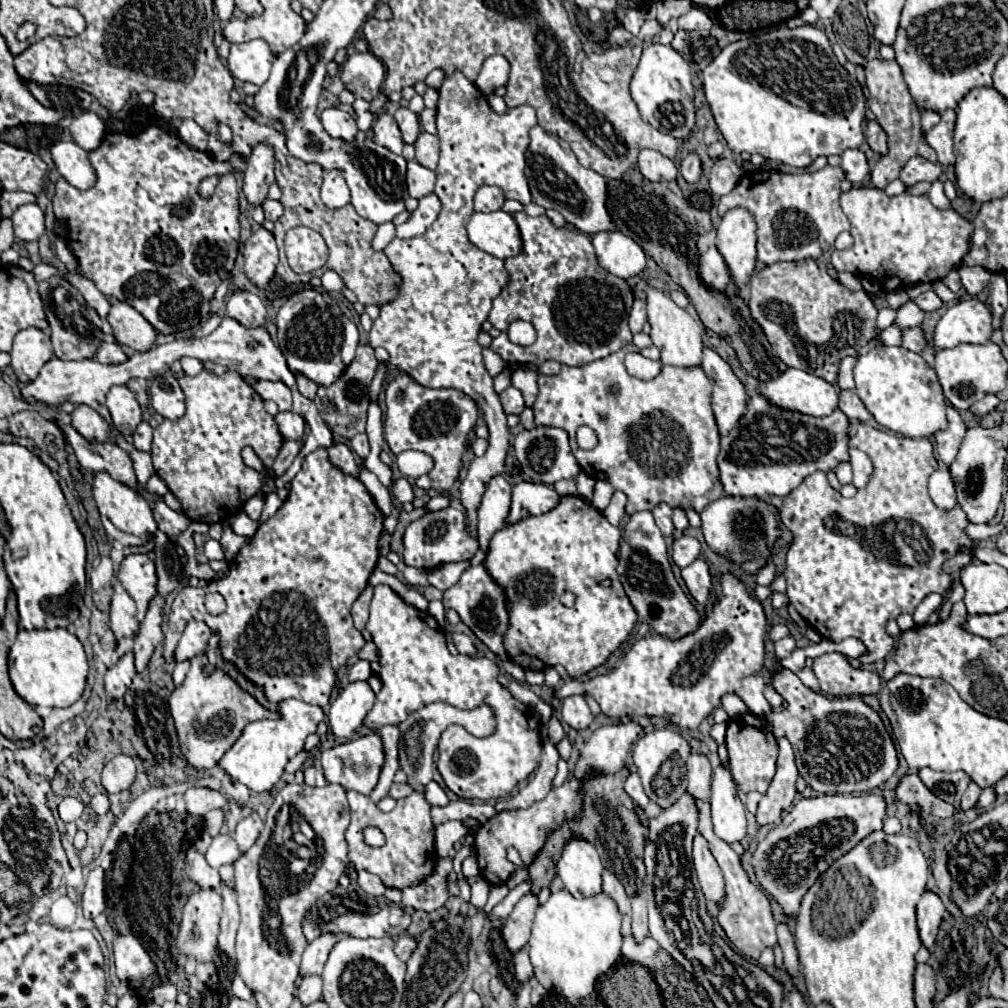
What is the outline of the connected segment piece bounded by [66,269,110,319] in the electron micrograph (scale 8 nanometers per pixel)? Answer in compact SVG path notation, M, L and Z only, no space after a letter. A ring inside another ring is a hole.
M78 269L78 273L68 273L66 279L82 293L82 297L86 299L86 303L88 303L92 309L96 309L96 313L98 313L102 319L108 315L108 311L110 311L110 301L96 289L96 285L94 285L90 279L86 279L86 277L82 275L80 269Z

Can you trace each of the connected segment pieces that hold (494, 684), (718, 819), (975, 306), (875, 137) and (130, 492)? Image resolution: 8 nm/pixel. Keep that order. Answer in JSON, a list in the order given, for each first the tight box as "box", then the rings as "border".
[{"box":[364,585,540,799],"border":[[[388,585],[374,587],[366,629],[378,649],[378,677],[382,681],[374,707],[364,719],[368,729],[378,731],[384,725],[399,725],[410,713],[434,701],[454,705],[456,709],[492,705],[496,731],[490,737],[474,737],[462,725],[450,725],[440,735],[438,771],[448,789],[464,799],[500,799],[538,767],[540,719],[530,707],[520,707],[518,699],[498,683],[496,661],[490,661],[488,657],[452,655],[436,619],[430,613],[422,613],[404,603],[404,599]]]},{"box":[710,763,746,843],"border":[[[724,763],[714,767],[710,803],[714,833],[726,843],[742,841],[746,835],[746,807],[742,805],[732,773]]]},{"box":[932,299,992,349],"border":[[[960,299],[940,317],[932,345],[934,349],[954,349],[962,343],[986,343],[992,335],[990,309],[978,299]]]},{"box":[864,119,888,155],"border":[[[874,119],[866,121],[866,131],[864,131],[864,135],[866,135],[866,141],[868,141],[868,145],[872,147],[872,151],[876,151],[876,153],[880,153],[880,155],[884,155],[884,153],[888,151],[888,137],[886,137],[884,129],[882,129]]]},{"box":[94,473,158,545],"border":[[[98,473],[94,477],[94,501],[98,505],[100,515],[108,517],[110,523],[120,531],[122,537],[114,537],[114,539],[118,539],[122,545],[146,545],[154,535],[154,531],[158,529],[148,501],[138,491],[126,487],[124,483],[114,481],[108,473]]]}]

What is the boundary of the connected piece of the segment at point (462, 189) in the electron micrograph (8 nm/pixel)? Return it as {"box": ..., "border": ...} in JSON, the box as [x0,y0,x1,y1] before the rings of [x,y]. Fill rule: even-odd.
{"box":[368,71,536,537],"border":[[[456,71],[444,79],[436,115],[440,161],[434,189],[442,203],[442,211],[424,235],[414,239],[392,239],[386,245],[384,253],[394,273],[400,275],[398,297],[382,305],[380,315],[368,333],[370,345],[384,347],[390,353],[390,363],[408,373],[416,383],[434,389],[452,387],[462,391],[484,411],[490,447],[482,457],[472,461],[466,479],[460,485],[460,501],[466,509],[472,537],[476,537],[476,511],[486,483],[490,477],[504,471],[508,453],[510,435],[506,413],[492,387],[492,377],[484,367],[482,347],[476,341],[480,327],[492,309],[492,299],[500,293],[500,287],[508,283],[508,273],[500,259],[470,243],[466,223],[472,215],[472,197],[482,185],[498,185],[506,198],[520,201],[522,205],[532,201],[524,175],[524,153],[530,141],[528,131],[534,125],[536,113],[530,105],[520,105],[498,115],[484,95],[478,93],[476,85],[462,73]]]}

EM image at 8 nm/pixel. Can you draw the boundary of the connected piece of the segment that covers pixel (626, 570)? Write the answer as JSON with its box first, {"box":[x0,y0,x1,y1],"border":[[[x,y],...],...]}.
{"box":[616,511,702,639],"border":[[[650,511],[634,513],[628,525],[624,527],[624,539],[626,541],[620,543],[616,571],[638,617],[644,623],[648,623],[654,633],[668,637],[668,639],[682,639],[694,633],[694,629],[698,629],[698,625],[702,623],[702,615],[694,609],[694,605],[690,603],[690,599],[686,597],[686,593],[682,591],[682,587],[678,585],[672,573],[668,547],[658,525],[654,523],[652,513]]]}

